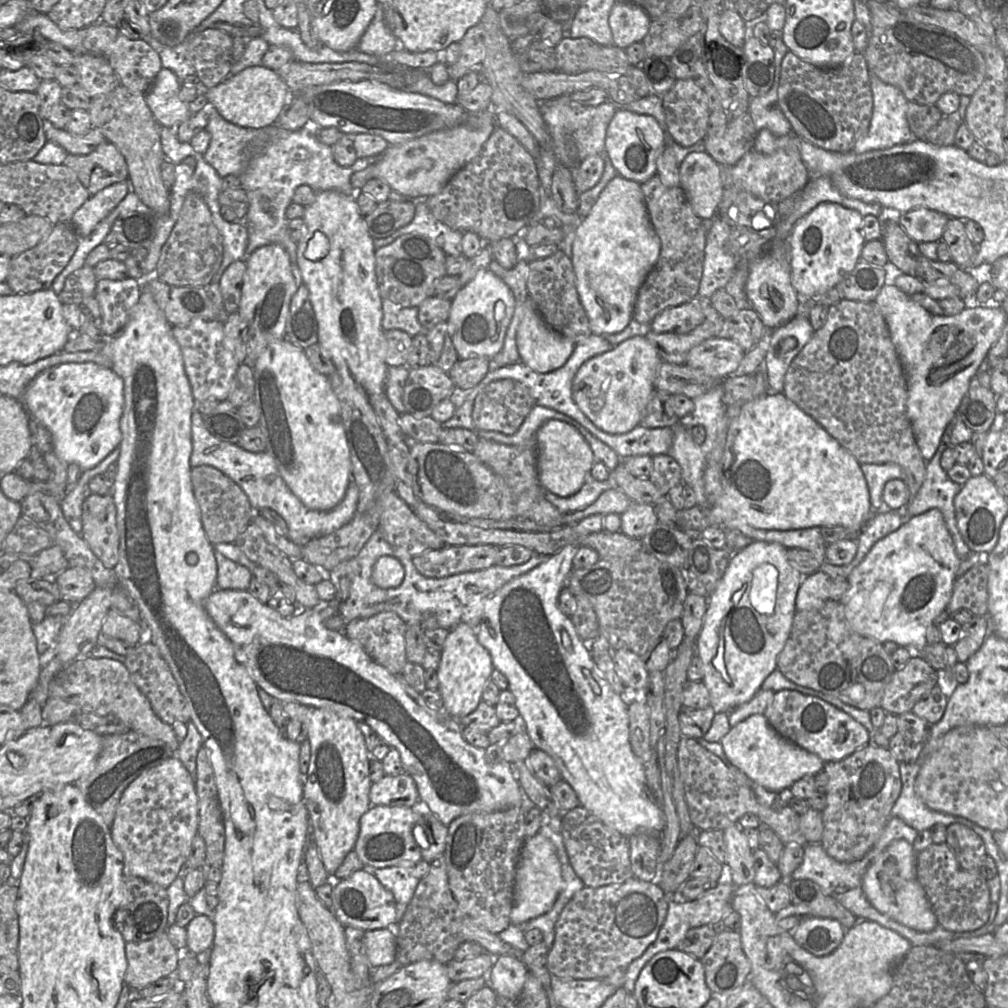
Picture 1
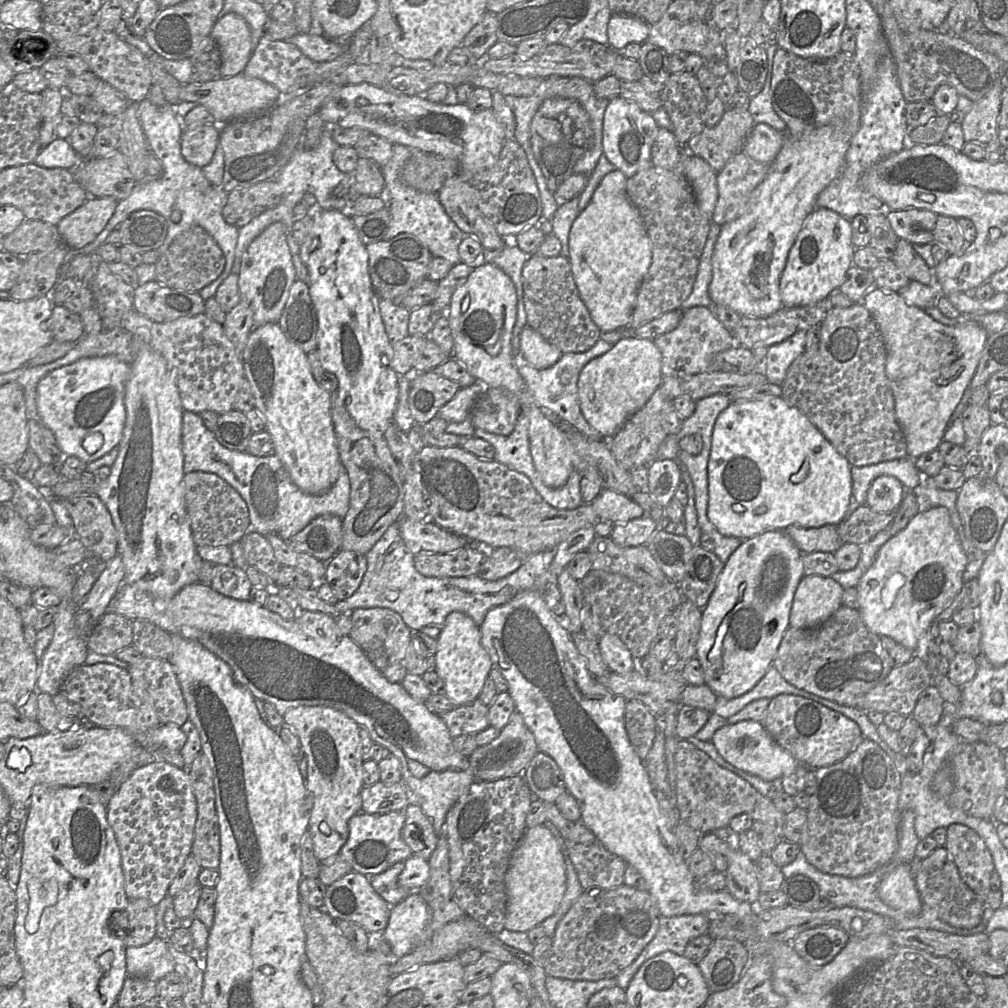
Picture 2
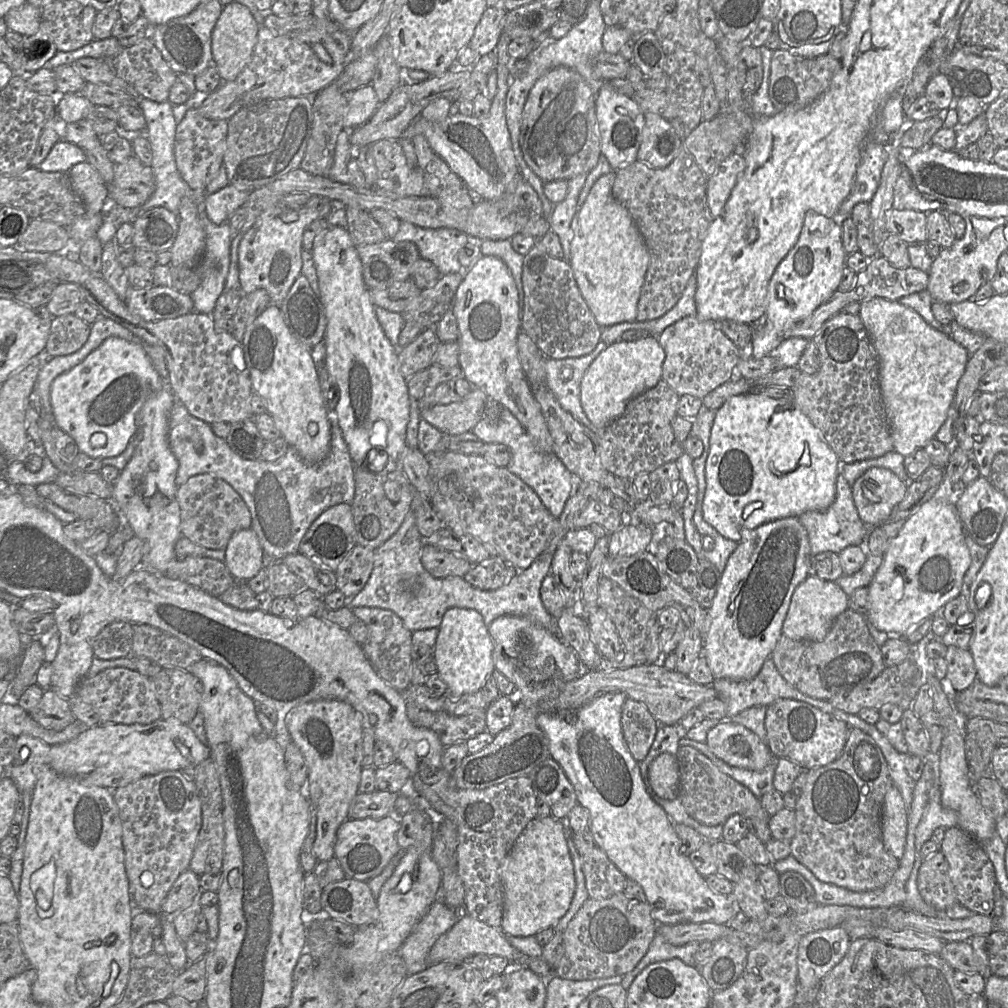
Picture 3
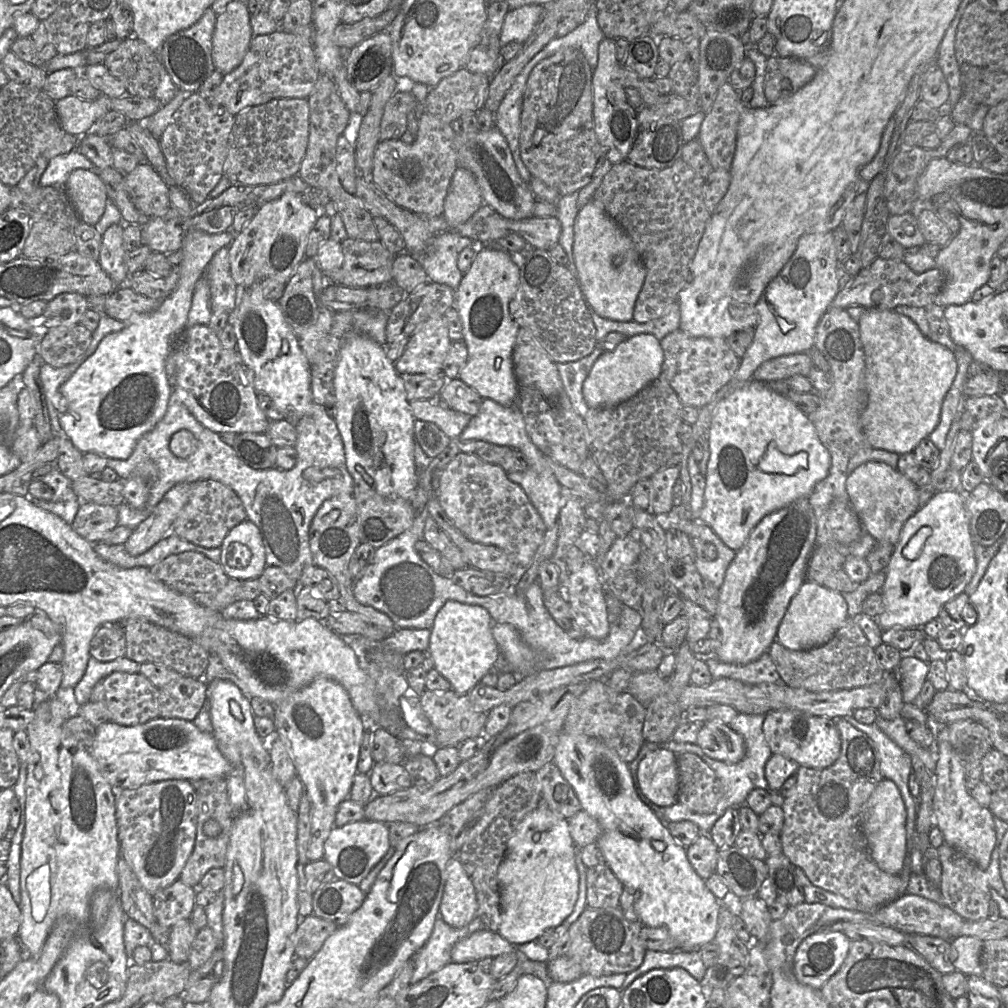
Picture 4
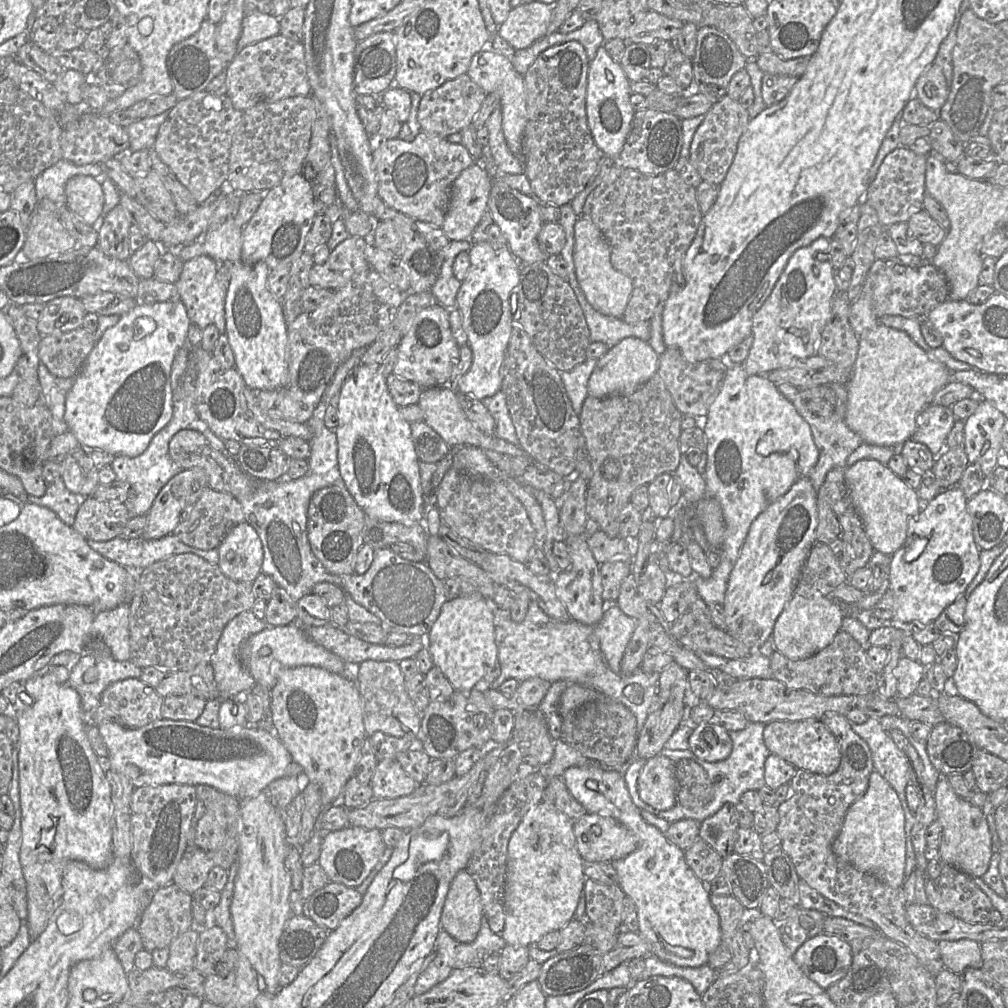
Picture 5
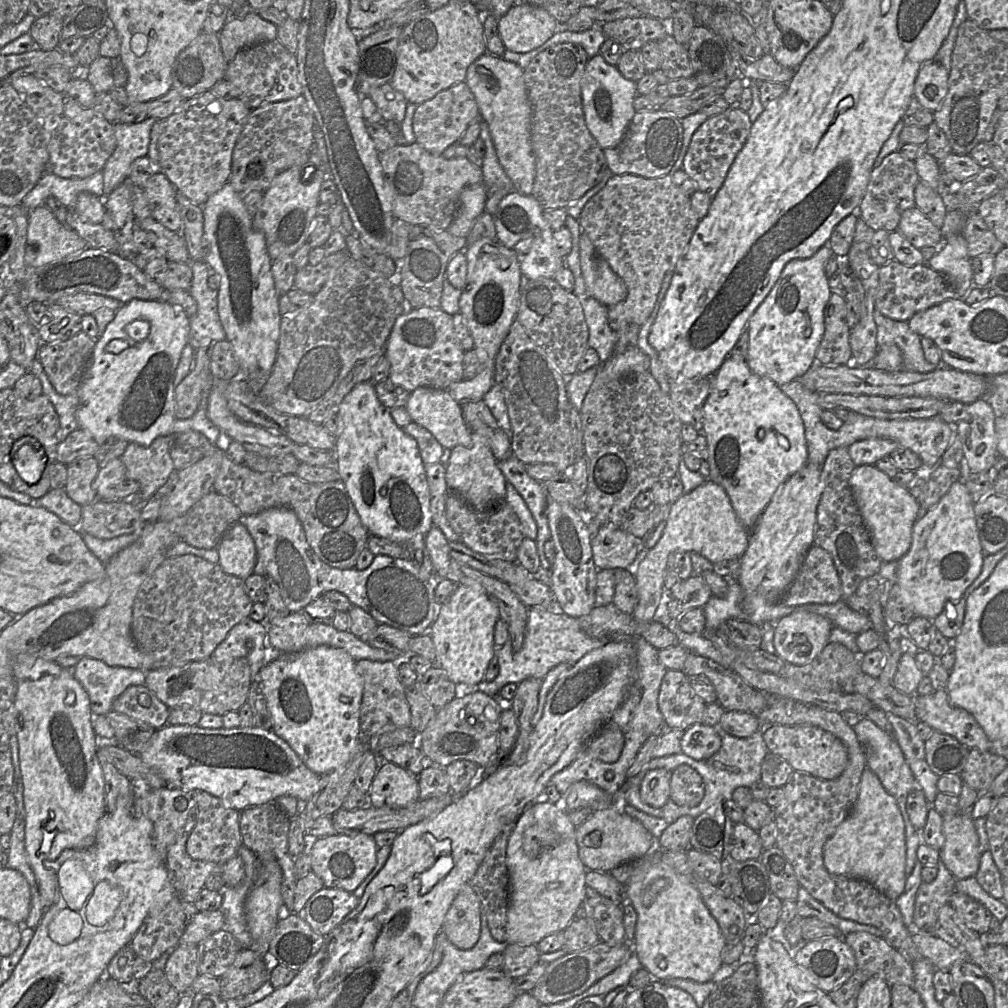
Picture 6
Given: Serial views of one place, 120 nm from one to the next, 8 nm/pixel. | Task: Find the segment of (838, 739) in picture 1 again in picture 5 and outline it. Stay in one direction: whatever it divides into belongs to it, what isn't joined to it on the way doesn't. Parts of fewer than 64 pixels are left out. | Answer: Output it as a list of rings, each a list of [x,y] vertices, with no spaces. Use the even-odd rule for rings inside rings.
[[[821,720],[773,721],[765,725],[763,739],[768,750],[796,769],[820,775],[831,775],[839,767],[841,753],[838,742]]]

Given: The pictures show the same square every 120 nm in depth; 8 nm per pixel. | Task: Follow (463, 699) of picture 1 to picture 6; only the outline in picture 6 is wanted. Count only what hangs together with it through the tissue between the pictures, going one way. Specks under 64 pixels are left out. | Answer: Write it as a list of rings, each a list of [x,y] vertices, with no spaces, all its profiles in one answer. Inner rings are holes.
[[[465,585],[456,590],[441,604],[439,614],[427,632],[436,650],[436,664],[454,684],[477,686],[494,656],[494,630],[499,619],[496,603],[483,591]]]

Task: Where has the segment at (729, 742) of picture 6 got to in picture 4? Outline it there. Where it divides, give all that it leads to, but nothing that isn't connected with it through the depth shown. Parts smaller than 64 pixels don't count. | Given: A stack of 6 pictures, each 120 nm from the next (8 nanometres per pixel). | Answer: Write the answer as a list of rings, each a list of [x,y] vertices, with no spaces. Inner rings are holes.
[[[738,713],[738,715],[730,722],[729,726],[732,730],[740,734],[745,741],[746,754],[744,758],[738,763],[725,763],[708,757],[702,749],[697,744],[691,743],[678,743],[672,739],[663,745],[657,743],[649,743],[648,751],[655,751],[660,747],[664,747],[667,750],[679,753],[693,753],[699,756],[712,770],[715,771],[716,775],[722,782],[723,787],[723,797],[720,799],[716,806],[716,809],[711,814],[697,814],[691,811],[688,807],[683,805],[681,802],[676,802],[674,805],[669,807],[659,807],[660,813],[662,813],[671,823],[676,823],[680,821],[691,821],[695,823],[701,833],[708,834],[715,822],[725,813],[725,811],[730,807],[739,808],[741,805],[746,803],[746,798],[748,794],[755,788],[761,788],[768,790],[768,782],[765,777],[765,765],[771,755],[773,754],[769,745],[766,742],[763,733],[763,724],[766,715],[764,714],[743,714]]]

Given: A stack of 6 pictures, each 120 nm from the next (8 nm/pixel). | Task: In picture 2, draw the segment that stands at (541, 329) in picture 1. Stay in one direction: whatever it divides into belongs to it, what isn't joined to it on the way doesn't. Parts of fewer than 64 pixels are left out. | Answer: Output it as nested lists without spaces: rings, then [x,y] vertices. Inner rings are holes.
[[[526,325],[520,335],[521,362],[537,369],[553,366],[563,355],[561,350],[547,342],[540,333]]]

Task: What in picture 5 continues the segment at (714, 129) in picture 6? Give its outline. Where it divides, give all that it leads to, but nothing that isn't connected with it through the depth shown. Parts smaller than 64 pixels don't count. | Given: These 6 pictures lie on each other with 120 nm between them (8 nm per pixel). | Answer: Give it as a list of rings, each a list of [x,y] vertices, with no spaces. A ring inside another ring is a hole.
[[[722,96],[705,114],[704,120],[694,133],[689,161],[703,181],[720,186],[737,151],[738,141],[750,121],[748,110],[738,100]]]

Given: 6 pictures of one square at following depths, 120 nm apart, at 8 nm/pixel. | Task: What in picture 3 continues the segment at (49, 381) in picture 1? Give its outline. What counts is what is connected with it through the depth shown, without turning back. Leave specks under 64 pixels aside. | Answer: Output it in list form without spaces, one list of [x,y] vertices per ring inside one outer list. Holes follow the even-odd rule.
[[[111,336],[93,350],[81,363],[57,376],[50,389],[55,425],[70,435],[80,452],[104,459],[120,455],[137,433],[137,417],[145,401],[166,387],[148,357],[143,344]]]

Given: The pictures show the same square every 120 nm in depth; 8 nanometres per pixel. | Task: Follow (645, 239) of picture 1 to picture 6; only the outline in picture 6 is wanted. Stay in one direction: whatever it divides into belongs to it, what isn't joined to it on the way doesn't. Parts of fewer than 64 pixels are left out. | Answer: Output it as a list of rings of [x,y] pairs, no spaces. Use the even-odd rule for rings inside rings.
[[[581,232],[579,247],[580,267],[588,293],[607,307],[624,300],[625,283],[597,253],[585,232]]]

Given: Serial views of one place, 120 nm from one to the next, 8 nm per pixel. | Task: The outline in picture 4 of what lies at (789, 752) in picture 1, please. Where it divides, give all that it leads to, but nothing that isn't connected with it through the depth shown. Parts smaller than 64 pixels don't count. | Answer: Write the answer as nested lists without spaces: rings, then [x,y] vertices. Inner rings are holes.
[[[720,720],[706,721],[696,744],[708,757],[725,763],[738,763],[746,754],[744,738]]]

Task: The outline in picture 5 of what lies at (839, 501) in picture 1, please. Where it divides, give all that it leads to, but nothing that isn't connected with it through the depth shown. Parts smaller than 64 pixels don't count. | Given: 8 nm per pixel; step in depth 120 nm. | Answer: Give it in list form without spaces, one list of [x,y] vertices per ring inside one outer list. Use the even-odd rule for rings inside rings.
[[[730,364],[722,384],[702,422],[706,436],[707,494],[720,504],[725,534],[722,552],[735,564],[753,521],[803,477],[807,477],[819,458],[809,424],[766,375],[749,375],[742,364]]]

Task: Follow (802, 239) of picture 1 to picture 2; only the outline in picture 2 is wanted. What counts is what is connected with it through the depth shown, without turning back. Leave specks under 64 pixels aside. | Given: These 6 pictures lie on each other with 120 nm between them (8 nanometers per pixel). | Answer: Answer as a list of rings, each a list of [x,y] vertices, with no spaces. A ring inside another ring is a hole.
[[[815,208],[803,221],[780,276],[779,291],[783,307],[812,305],[839,290],[853,265],[855,250],[850,219],[826,208]]]

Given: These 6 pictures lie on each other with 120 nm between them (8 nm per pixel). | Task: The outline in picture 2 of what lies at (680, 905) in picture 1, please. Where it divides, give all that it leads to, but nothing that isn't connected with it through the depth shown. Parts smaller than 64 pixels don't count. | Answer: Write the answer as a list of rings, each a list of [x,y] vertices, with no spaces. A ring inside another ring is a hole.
[[[706,914],[661,916],[656,935],[638,958],[619,973],[616,977],[617,986],[626,991],[643,963],[661,953],[671,951],[683,956],[690,940],[708,932],[710,921],[711,918]]]

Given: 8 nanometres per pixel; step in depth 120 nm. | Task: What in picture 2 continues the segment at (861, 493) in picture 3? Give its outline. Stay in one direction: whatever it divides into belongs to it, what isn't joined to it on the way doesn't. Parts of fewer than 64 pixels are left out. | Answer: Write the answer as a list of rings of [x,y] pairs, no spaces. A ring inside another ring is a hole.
[[[879,476],[873,480],[866,498],[866,505],[875,512],[896,511],[906,489],[894,476]]]

